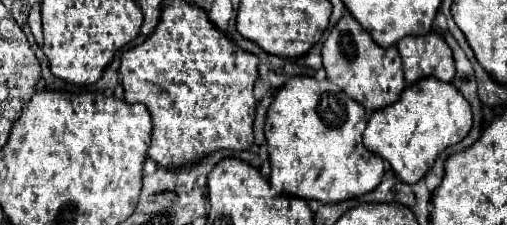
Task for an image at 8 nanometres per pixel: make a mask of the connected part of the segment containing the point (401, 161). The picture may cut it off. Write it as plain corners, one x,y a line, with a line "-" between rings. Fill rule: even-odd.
422,78
410,84
396,104
372,112
364,130
364,142
374,154
382,154
390,162
402,182
418,182
434,166
438,154
464,140
470,128
472,108
458,88
438,78

